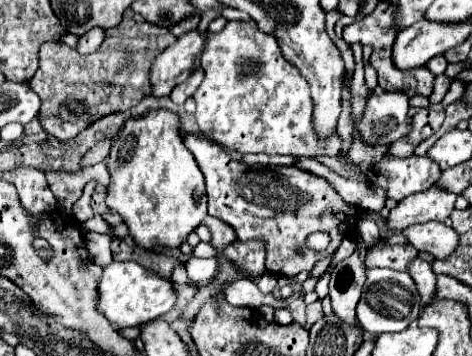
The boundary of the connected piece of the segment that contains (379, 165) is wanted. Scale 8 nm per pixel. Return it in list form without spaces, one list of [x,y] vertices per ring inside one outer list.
[[[353,93],[353,141],[351,141],[351,147],[349,147],[349,159],[361,167],[361,171],[369,177],[369,181],[375,185],[375,187],[381,187],[389,199],[395,199],[395,201],[401,201],[405,199],[407,195],[411,193],[417,193],[417,191],[425,191],[429,189],[431,185],[435,185],[441,177],[441,167],[431,159],[431,157],[415,157],[415,159],[399,159],[399,157],[393,157],[389,153],[389,143],[387,145],[369,145],[365,141],[361,141],[361,131],[359,131],[359,119],[363,117],[363,111],[367,107],[367,97],[363,95],[357,95]]]

